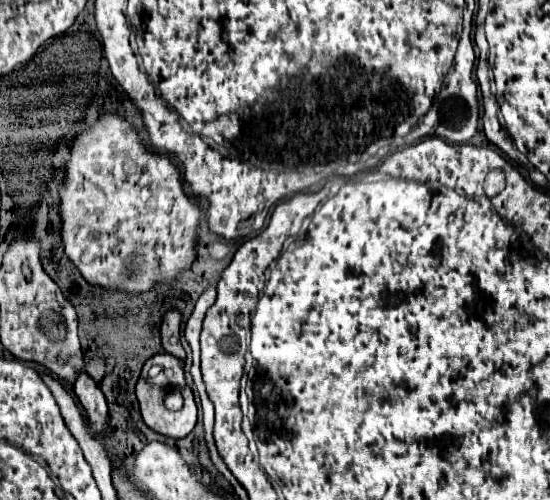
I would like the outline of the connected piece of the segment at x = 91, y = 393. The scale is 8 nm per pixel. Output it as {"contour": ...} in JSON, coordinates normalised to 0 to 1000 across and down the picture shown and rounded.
{"contour":[[[147,744],[136,760],[133,772],[136,792],[144,796],[147,812],[155,816],[158,832],[162,832],[162,852],[176,872],[191,872],[195,868],[195,804],[187,784],[176,776],[173,760],[165,760],[165,752],[158,752],[155,744]]]}

